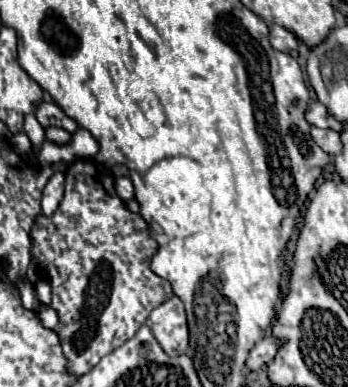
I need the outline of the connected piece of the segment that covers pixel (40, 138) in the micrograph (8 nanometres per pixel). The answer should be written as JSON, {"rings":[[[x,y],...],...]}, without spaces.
{"rings":[[[29,113],[29,115],[25,117],[23,133],[31,139],[31,143],[33,143],[33,147],[35,147],[35,149],[45,141],[45,129],[39,125],[39,121],[37,121],[35,113]]]}

